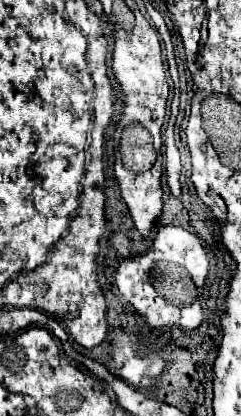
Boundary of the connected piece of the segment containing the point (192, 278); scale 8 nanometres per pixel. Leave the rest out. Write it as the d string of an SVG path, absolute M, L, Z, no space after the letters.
M165 225L159 229L153 247L147 255L125 259L117 265L117 287L121 295L143 315L149 327L167 327L177 325L183 329L197 329L203 321L203 307L199 297L209 275L209 259L197 235Z

